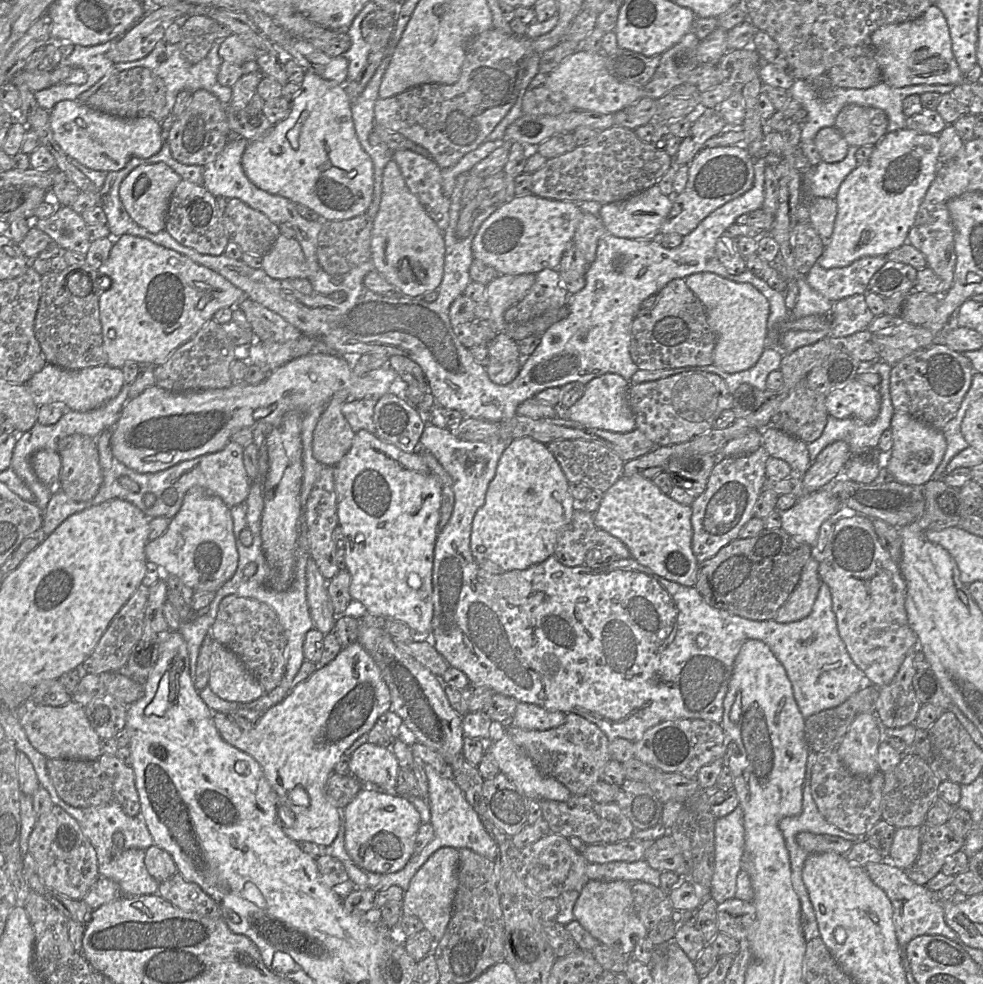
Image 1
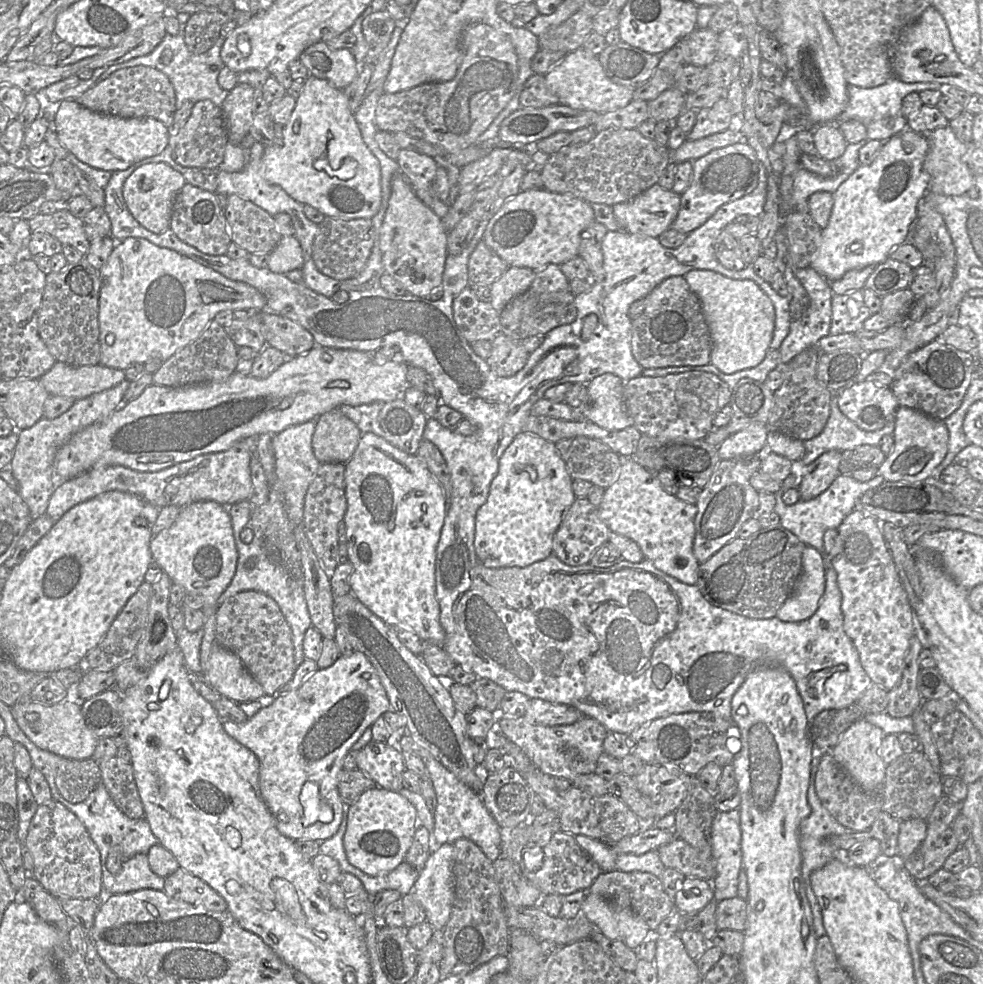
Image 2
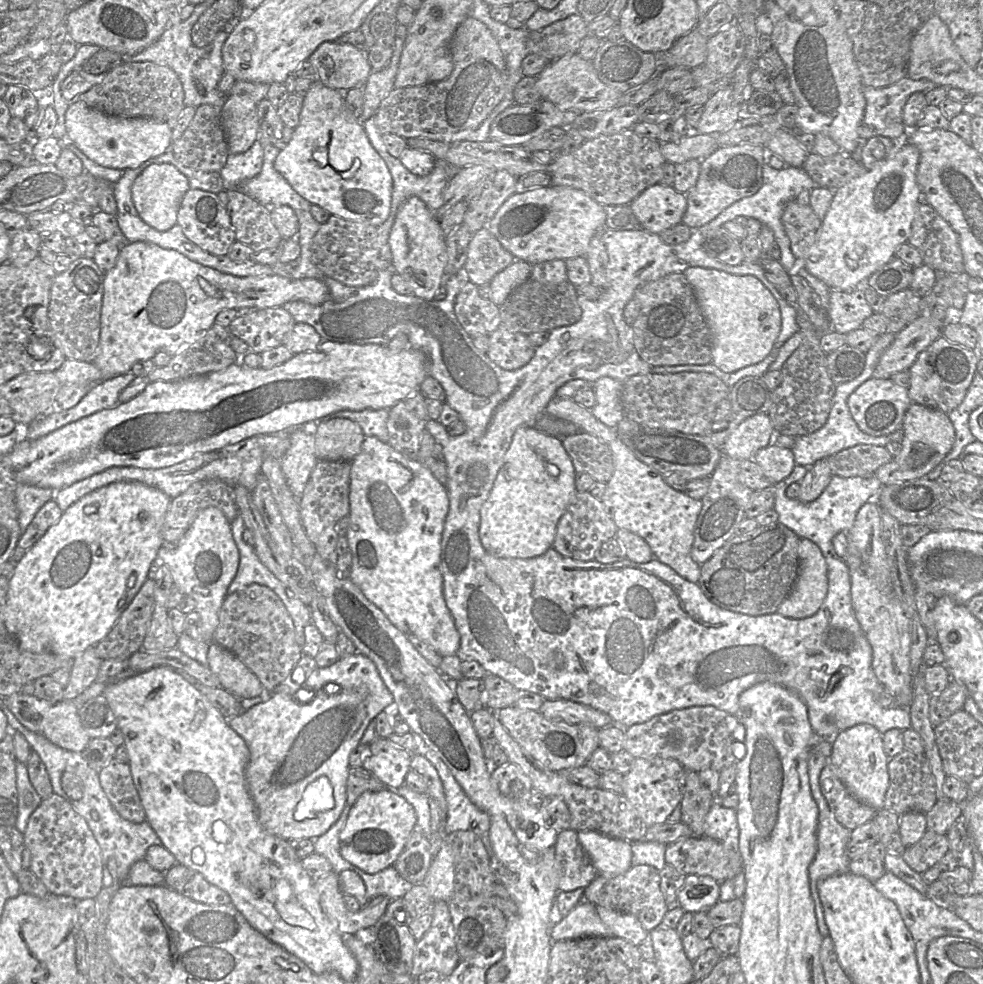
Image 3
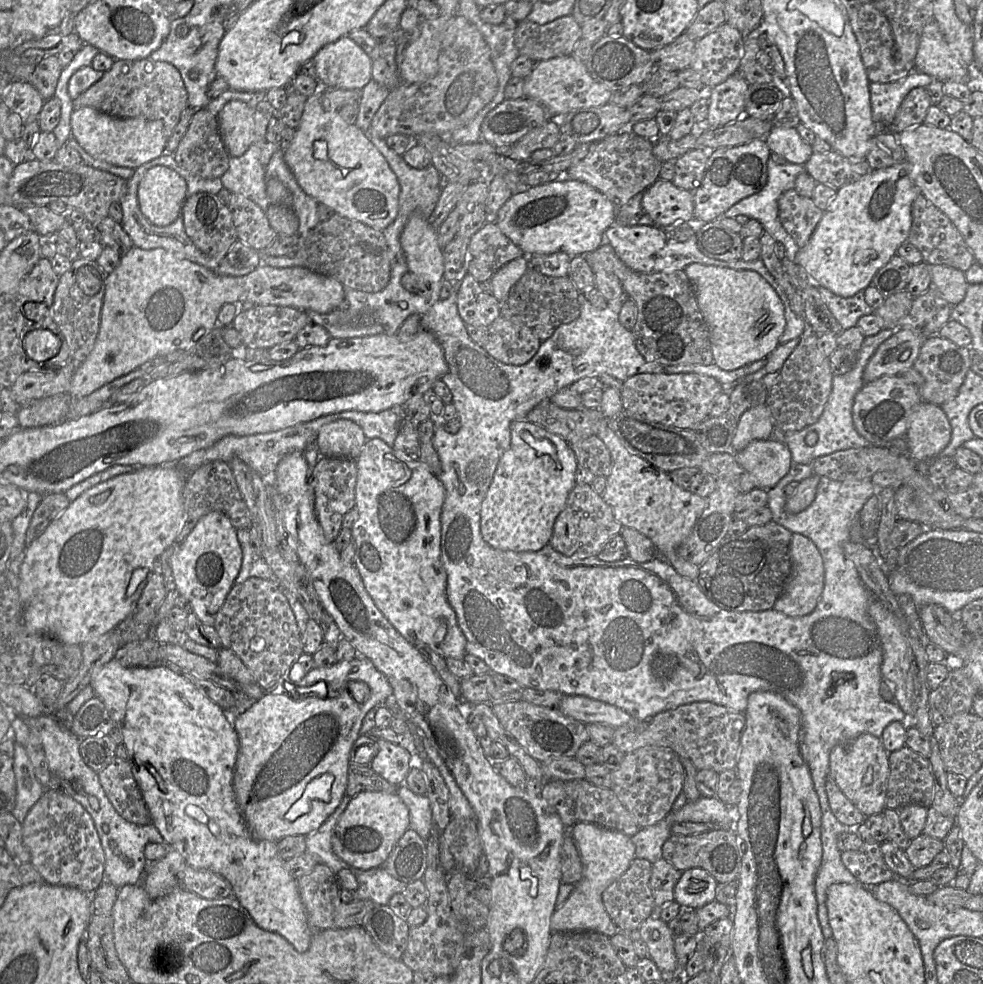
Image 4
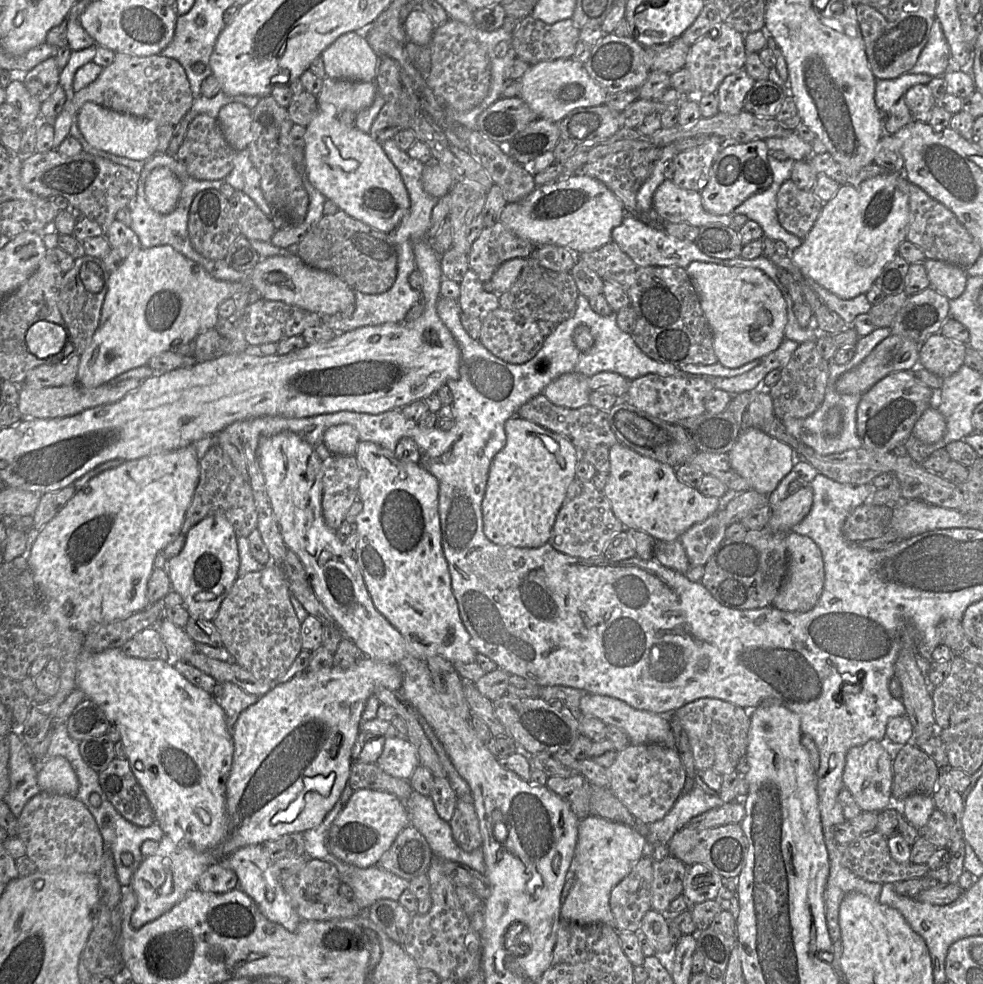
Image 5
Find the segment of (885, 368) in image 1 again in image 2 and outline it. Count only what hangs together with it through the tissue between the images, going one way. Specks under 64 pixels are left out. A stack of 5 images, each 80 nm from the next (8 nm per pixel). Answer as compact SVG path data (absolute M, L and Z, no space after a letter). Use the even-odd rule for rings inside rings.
M839 392L833 393L830 402L830 414L824 429L812 439L803 441L805 454L800 461L802 465L809 465L821 454L836 450L846 451L861 445L880 445L885 435L893 435L894 421L890 420L882 429L865 431L848 419L838 406Z

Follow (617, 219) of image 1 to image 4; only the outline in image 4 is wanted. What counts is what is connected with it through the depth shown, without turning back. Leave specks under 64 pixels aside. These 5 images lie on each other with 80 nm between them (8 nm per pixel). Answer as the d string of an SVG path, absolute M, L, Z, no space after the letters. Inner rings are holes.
M658 178L644 190L641 204L657 227L678 222L697 223L693 192L676 187L672 181Z

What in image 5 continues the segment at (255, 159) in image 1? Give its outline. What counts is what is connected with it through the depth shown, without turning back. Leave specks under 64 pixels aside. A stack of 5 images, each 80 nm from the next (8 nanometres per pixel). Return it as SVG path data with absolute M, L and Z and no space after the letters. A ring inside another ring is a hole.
M320 103L317 115L306 126L304 151L309 181L349 216L389 233L410 206L407 189L381 144L369 133L343 124L338 113L334 105Z

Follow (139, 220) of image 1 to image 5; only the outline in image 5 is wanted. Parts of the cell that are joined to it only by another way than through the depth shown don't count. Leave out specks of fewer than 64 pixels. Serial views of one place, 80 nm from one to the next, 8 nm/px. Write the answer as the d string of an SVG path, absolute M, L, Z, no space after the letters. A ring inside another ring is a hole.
M166 167L153 169L145 181L145 197L149 206L157 213L171 213L178 203L182 183Z

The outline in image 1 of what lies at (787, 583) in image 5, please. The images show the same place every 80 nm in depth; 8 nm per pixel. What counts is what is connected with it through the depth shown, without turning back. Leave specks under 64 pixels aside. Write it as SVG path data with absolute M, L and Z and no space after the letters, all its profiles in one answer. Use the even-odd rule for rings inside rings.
M815 552L805 563L798 585L777 611L773 619L775 622L789 623L798 621L811 613L822 583L818 574L818 567L818 554Z

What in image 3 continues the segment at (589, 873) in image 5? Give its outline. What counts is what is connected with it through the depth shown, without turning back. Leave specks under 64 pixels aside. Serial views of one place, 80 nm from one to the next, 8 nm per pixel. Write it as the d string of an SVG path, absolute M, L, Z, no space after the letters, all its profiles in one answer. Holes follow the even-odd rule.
M589 830L578 831L577 839L598 875L615 877L632 866L631 845L625 840L611 838ZM582 900L560 922L552 925L550 936L552 942L557 942L592 936L606 938L613 935L599 917L596 906Z

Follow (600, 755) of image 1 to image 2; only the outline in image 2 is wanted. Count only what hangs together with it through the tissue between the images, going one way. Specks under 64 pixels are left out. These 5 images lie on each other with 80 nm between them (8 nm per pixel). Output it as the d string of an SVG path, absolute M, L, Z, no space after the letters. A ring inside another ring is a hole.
M496 713L496 722L504 737L520 748L542 773L551 777L572 781L578 775L595 773L597 761L604 753L607 730L587 716L570 725L543 726L529 722L524 716L513 718Z

